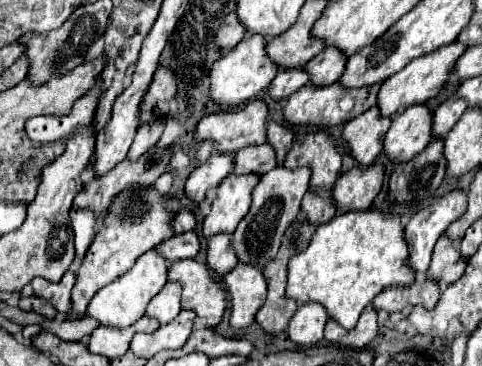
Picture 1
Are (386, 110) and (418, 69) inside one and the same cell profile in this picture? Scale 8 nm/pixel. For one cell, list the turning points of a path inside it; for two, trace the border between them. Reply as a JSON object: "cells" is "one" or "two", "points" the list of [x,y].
{"cells":"one","points":[[395,97]]}

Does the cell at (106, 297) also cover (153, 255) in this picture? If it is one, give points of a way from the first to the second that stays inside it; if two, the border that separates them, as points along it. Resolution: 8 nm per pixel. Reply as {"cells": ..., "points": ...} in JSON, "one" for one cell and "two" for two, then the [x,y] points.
{"cells":"one","points":[[143,281]]}

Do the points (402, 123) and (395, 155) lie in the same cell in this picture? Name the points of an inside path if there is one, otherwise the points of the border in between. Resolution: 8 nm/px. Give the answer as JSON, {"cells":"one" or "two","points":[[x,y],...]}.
{"cells":"one","points":[[402,139]]}

